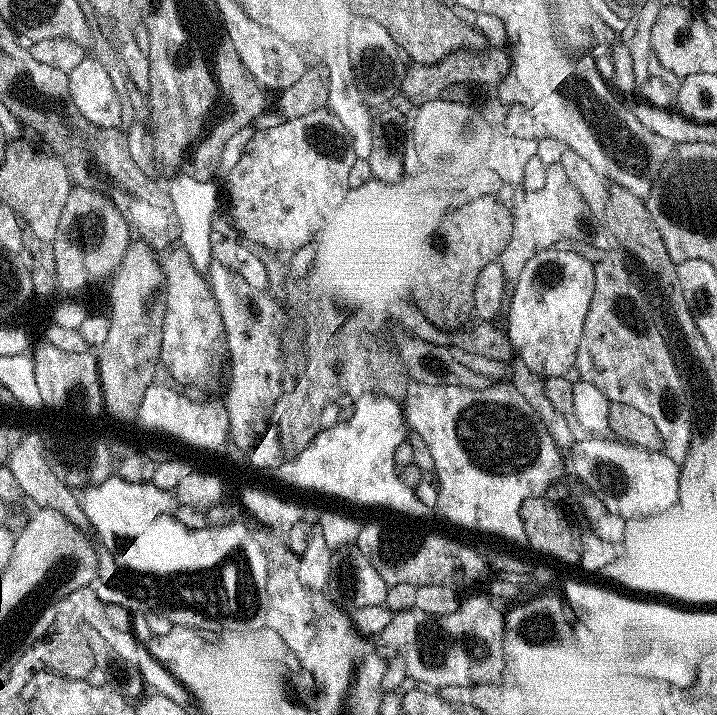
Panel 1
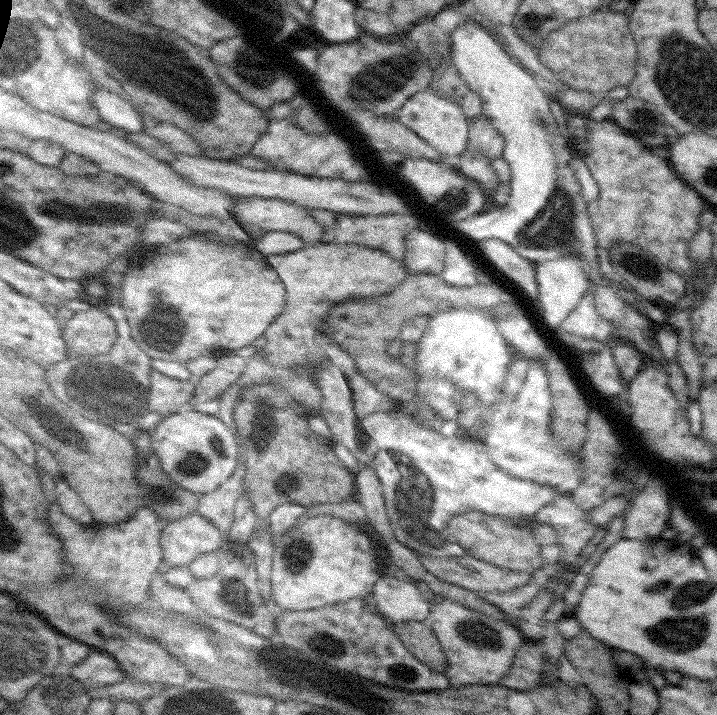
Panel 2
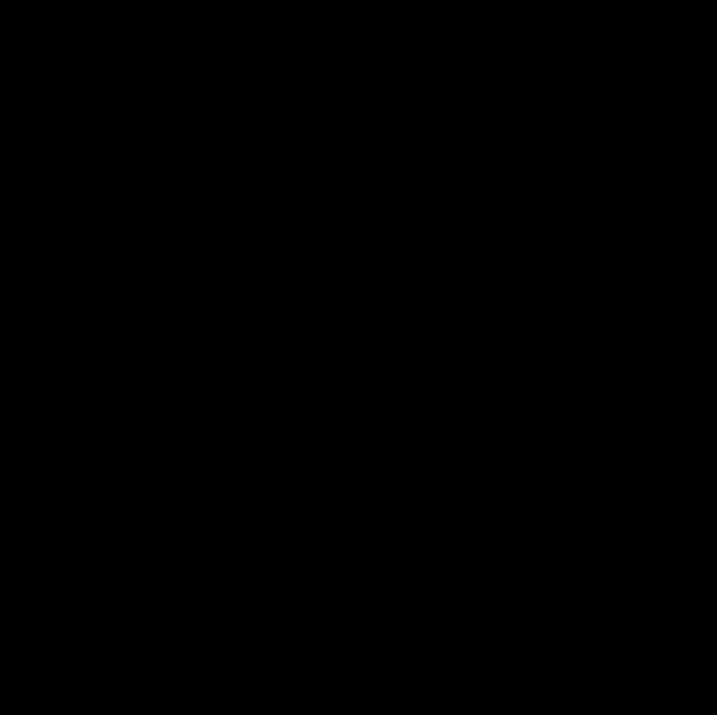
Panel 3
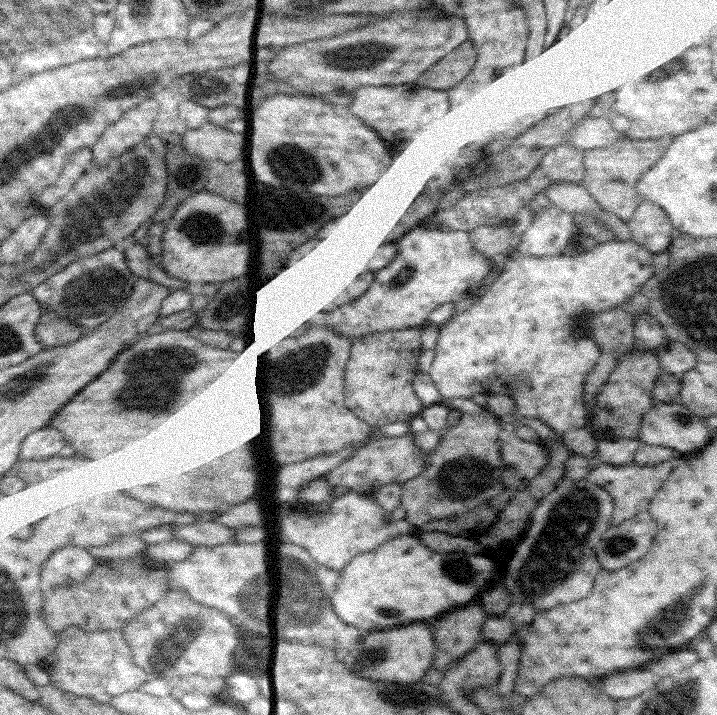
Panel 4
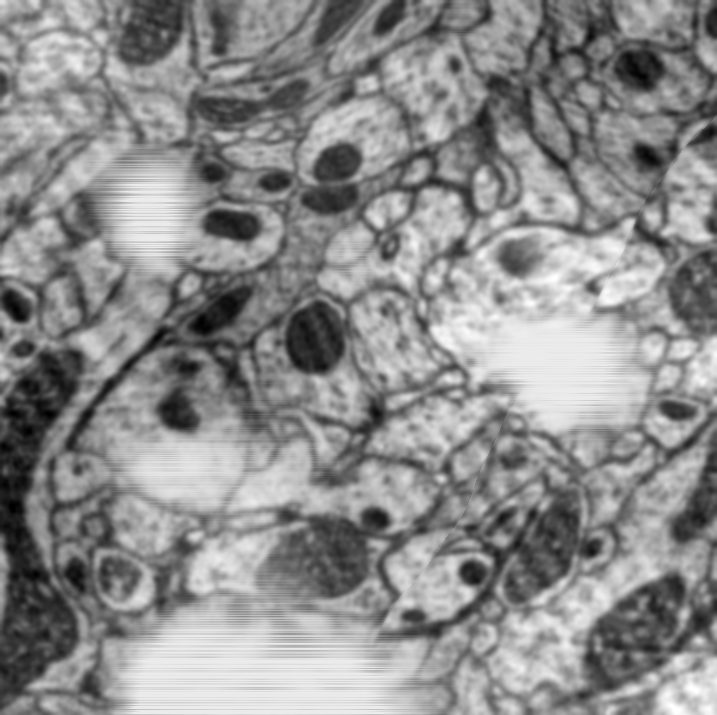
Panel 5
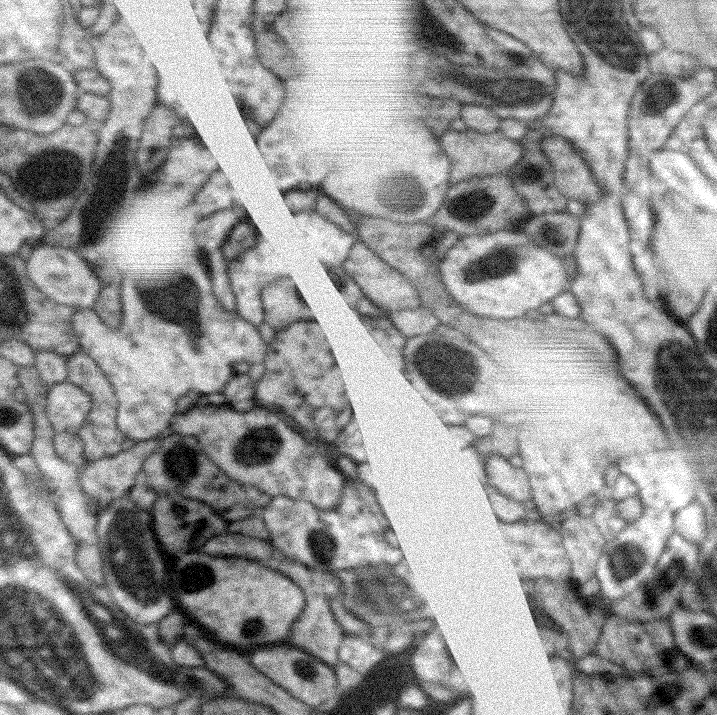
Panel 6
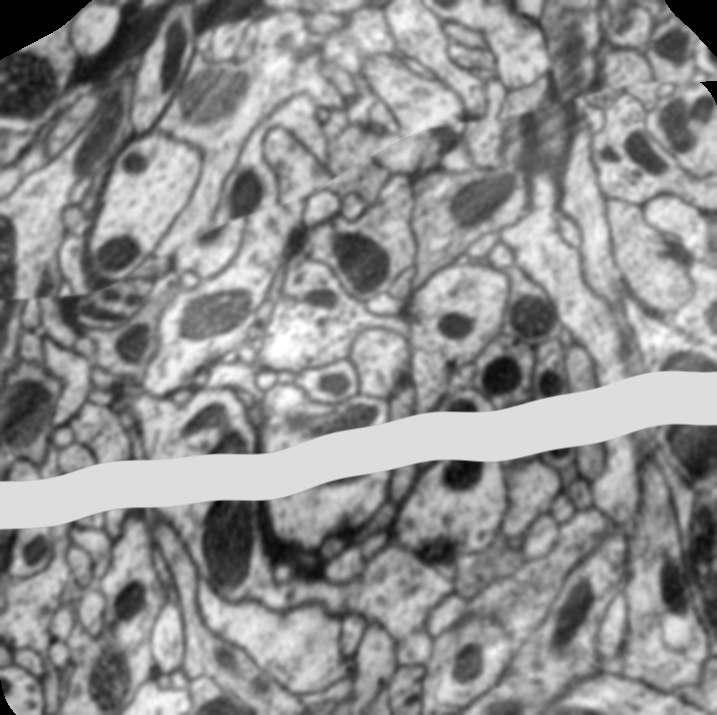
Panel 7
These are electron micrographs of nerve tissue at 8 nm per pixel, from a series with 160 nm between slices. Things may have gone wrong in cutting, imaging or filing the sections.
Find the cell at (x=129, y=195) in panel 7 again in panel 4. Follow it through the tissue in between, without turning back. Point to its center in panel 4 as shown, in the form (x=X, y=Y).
(x=399, y=583)

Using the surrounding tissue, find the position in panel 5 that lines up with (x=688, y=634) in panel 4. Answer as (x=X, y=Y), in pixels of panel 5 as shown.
(x=664, y=632)

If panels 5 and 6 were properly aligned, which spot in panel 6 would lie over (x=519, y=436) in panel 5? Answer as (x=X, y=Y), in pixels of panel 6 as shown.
(x=178, y=426)

